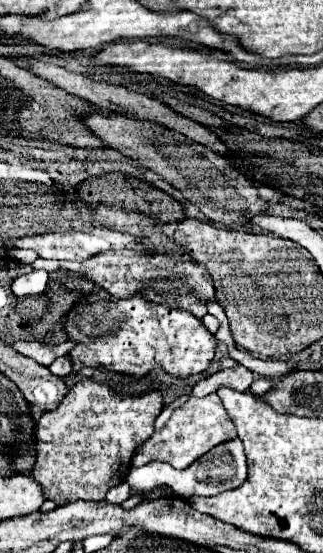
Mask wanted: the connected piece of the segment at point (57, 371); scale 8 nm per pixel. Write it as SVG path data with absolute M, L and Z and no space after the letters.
M64 355L57 358L48 369L56 376L66 376L72 372L72 360L69 355Z

